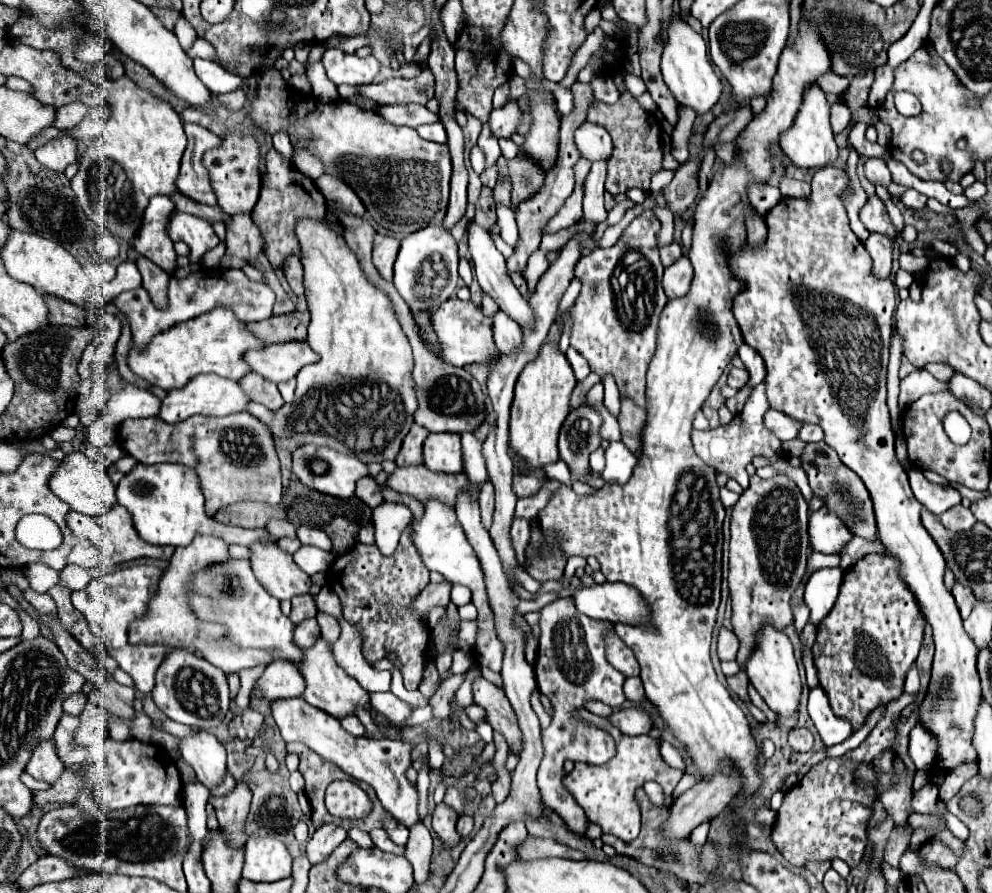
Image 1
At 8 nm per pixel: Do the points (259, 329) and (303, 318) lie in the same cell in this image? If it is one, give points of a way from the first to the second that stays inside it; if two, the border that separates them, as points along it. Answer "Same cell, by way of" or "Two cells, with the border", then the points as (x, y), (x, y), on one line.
Same cell, by way of (281, 330)

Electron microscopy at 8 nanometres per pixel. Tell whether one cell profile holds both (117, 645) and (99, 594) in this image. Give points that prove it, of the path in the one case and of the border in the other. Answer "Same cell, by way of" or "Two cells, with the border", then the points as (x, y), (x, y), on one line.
Same cell, by way of (112, 606)

